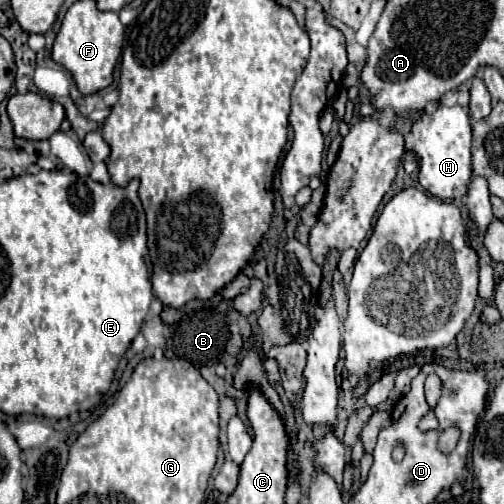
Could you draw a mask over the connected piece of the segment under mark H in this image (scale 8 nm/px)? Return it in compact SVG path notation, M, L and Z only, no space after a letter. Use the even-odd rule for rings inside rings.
M439 105L431 115L423 113L421 119L413 123L411 135L413 135L413 151L419 157L419 183L439 199L461 201L463 191L467 191L467 179L471 179L471 123L467 111L461 105L453 107Z

